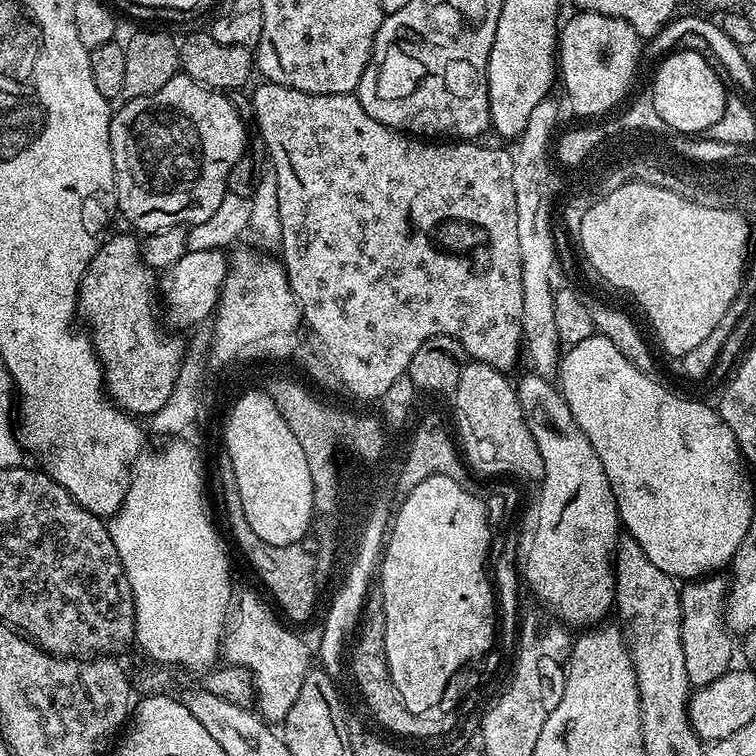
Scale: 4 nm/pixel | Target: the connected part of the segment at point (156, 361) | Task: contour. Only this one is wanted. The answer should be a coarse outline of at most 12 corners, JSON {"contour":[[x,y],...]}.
{"contour":[[135,235],[101,243],[79,319],[117,408],[149,418],[185,341],[156,321],[158,276]]}

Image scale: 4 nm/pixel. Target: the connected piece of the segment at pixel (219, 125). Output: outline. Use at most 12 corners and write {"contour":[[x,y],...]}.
{"contour":[[177,74],[112,113],[116,207],[206,222],[245,155],[223,91]]}

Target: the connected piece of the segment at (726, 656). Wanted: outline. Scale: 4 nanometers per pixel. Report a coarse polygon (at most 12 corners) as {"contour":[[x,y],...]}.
{"contour":[[720,574],[680,588],[680,637],[692,686],[722,678],[733,637]]}

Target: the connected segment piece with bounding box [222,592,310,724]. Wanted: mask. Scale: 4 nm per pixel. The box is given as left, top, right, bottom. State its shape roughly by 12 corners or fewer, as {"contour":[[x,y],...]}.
{"contour":[[252,592],[239,593],[222,648],[244,668],[269,723],[284,720],[307,646]]}

